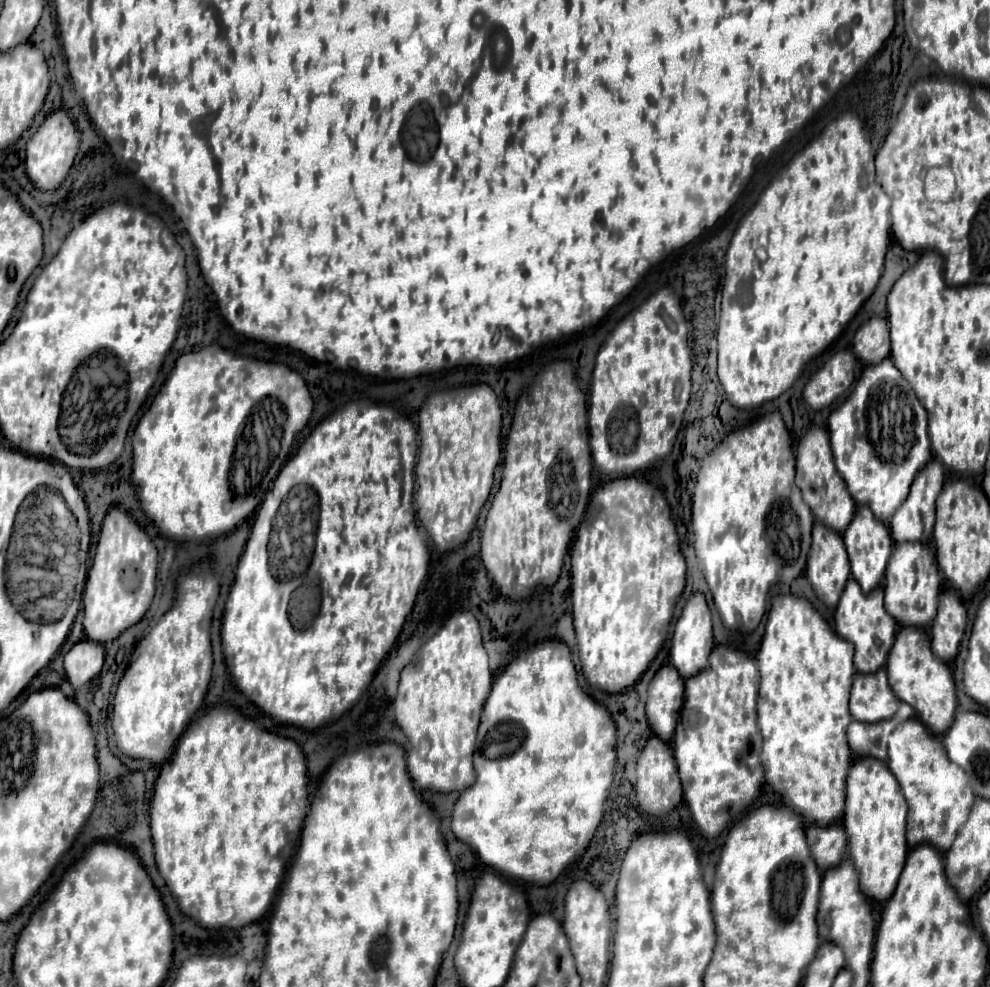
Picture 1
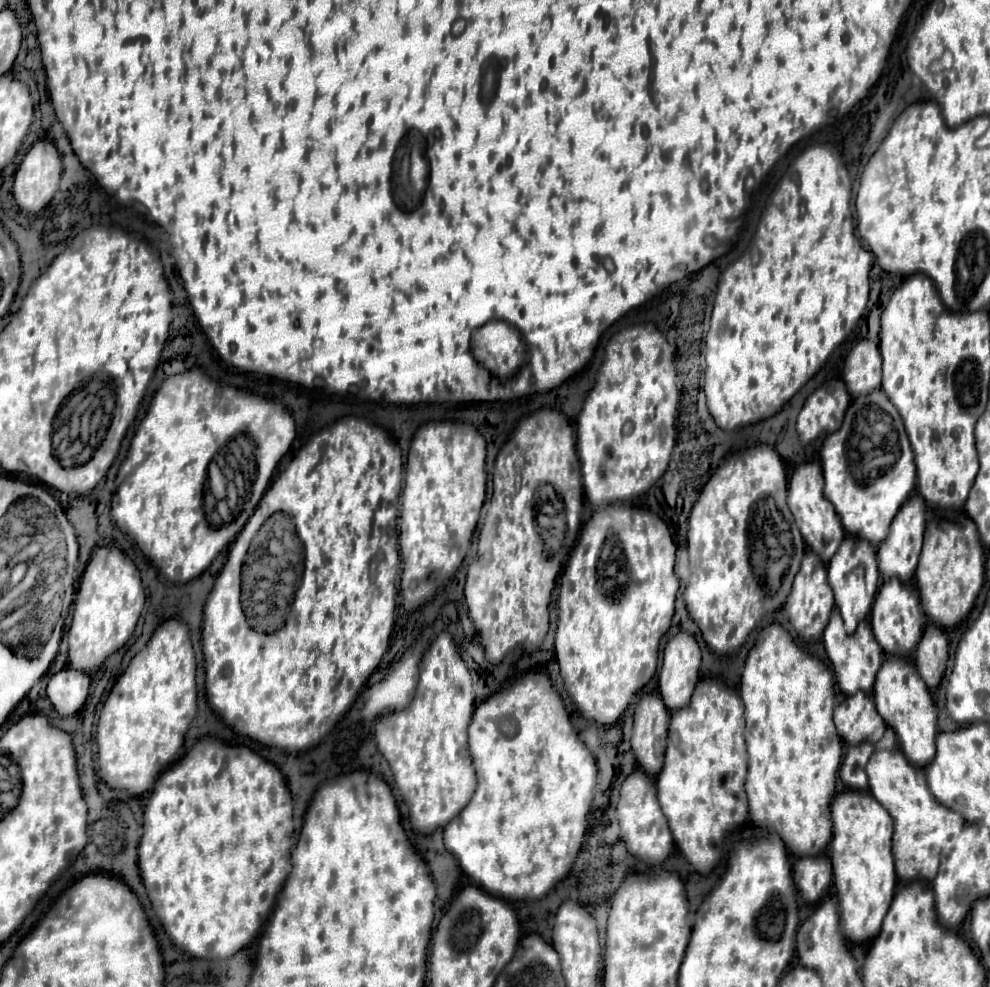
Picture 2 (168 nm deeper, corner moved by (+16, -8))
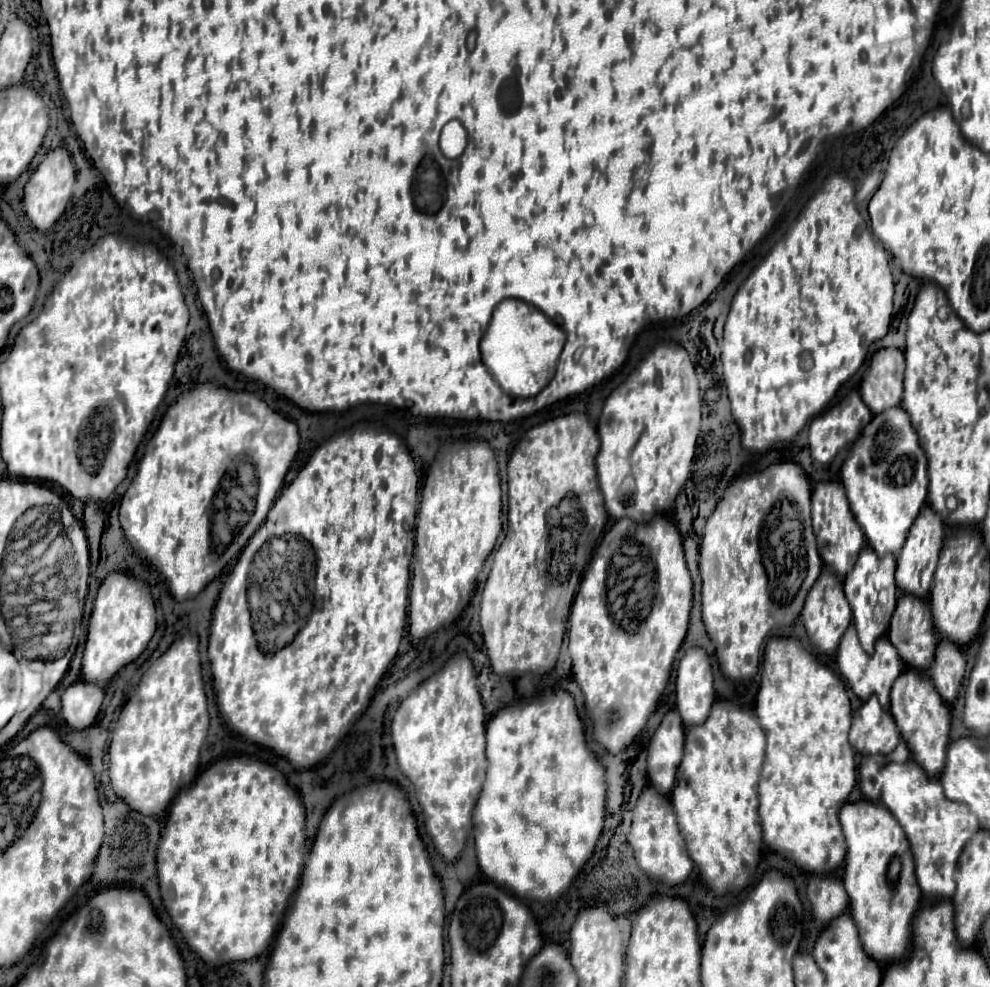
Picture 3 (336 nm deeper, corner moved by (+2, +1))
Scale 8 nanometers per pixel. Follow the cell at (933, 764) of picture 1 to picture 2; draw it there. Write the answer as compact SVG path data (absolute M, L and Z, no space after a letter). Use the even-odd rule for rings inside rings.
M898 748L874 752L866 764L866 776L870 782L868 792L888 810L894 820L892 854L900 882L930 884L938 872L940 850L944 842L948 842L956 832L960 832L960 828L964 828L964 818L960 812L936 802L922 770L912 766Z

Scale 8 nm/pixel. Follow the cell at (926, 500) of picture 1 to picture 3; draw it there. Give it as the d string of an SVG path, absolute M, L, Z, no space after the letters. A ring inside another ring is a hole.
M924 505L918 519L910 527L908 537L904 541L904 547L902 547L900 555L898 555L896 583L898 583L900 593L910 593L914 597L926 597L928 595L942 543L944 543L944 521L936 511L932 511L930 505Z

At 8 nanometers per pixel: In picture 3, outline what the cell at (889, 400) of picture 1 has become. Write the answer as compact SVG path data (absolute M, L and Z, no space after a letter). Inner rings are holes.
M900 405L874 415L862 429L842 463L840 479L846 489L850 509L854 511L870 547L874 547L878 555L898 553L908 529L926 505L928 491L926 451L918 439L918 431L914 431L914 425L910 423L908 413Z

